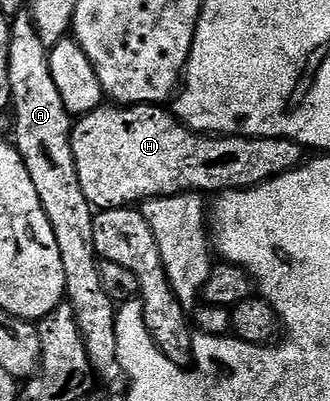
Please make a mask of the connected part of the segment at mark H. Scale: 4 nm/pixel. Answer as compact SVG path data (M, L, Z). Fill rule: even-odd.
M105 102L73 123L72 149L78 166L78 180L82 182L82 192L93 209L122 208L136 202L132 200L140 202L145 198L180 194L187 190L205 188L211 194L219 194L233 186L255 186L292 171L305 159L305 145L289 140L283 134L209 134L189 128L166 109L158 104L121 106L116 102Z

